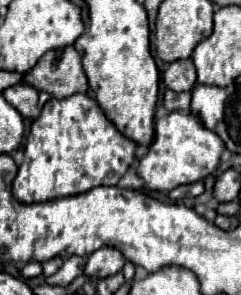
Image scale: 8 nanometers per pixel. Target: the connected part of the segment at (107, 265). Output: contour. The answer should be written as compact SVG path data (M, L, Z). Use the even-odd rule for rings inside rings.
M99 248L89 256L89 262L85 266L85 274L91 278L107 278L117 272L121 272L125 264L125 256L117 248Z

